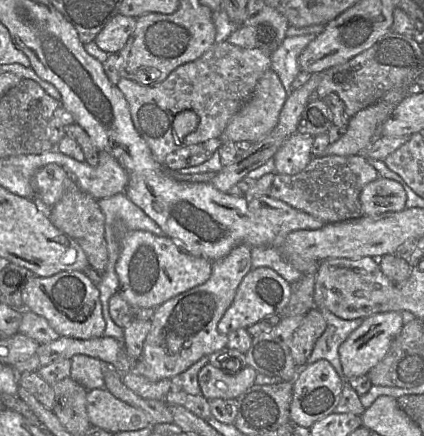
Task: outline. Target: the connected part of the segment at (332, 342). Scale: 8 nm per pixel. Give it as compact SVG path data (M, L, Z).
M325 308L319 310L326 321L326 329L316 341L312 353L307 359L305 365L298 366L298 372L320 359L325 359L334 367L344 384L348 381L343 373L338 349L348 336L362 324L365 318L344 320Z

